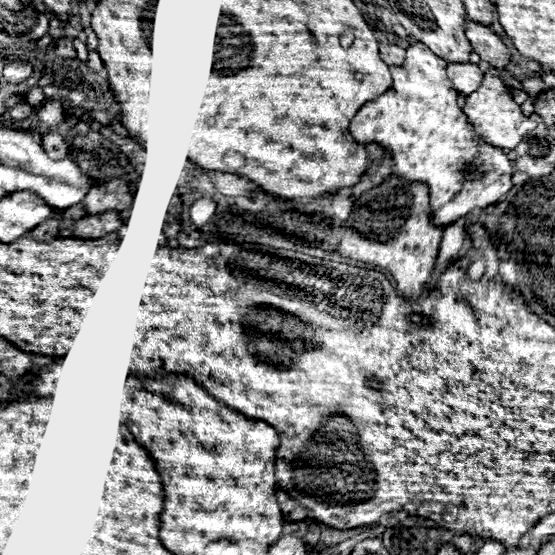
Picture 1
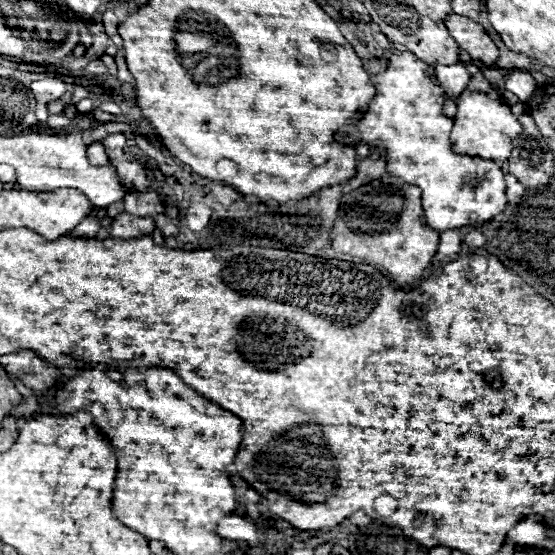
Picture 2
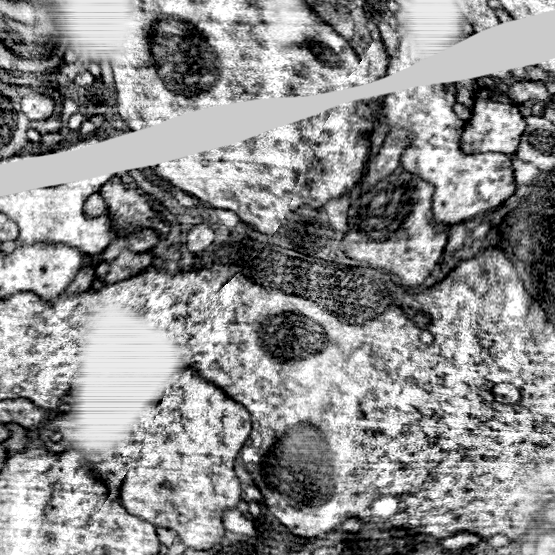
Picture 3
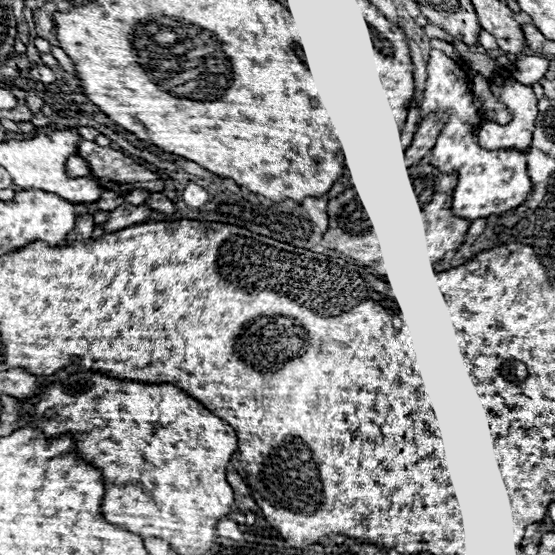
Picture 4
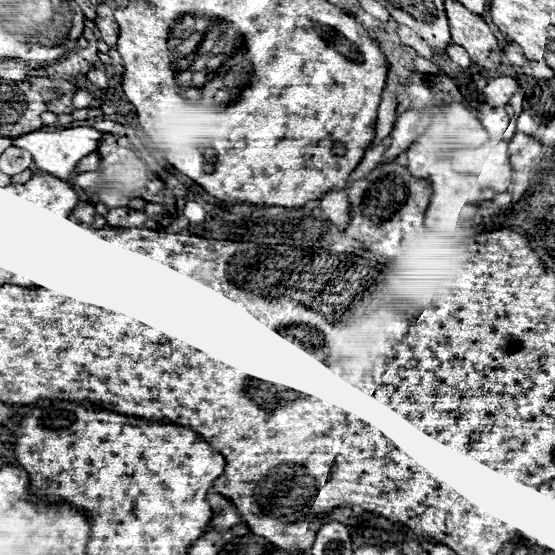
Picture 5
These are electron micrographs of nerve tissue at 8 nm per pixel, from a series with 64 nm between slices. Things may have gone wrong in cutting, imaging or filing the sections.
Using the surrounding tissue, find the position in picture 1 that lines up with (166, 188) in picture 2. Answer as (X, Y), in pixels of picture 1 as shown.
(132, 180)

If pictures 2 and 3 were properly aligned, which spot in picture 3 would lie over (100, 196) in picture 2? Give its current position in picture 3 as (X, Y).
(100, 243)

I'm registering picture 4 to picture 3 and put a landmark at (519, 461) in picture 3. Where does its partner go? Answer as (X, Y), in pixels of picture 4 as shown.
(523, 454)

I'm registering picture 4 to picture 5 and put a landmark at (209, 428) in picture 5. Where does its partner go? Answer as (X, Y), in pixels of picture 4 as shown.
(212, 395)

